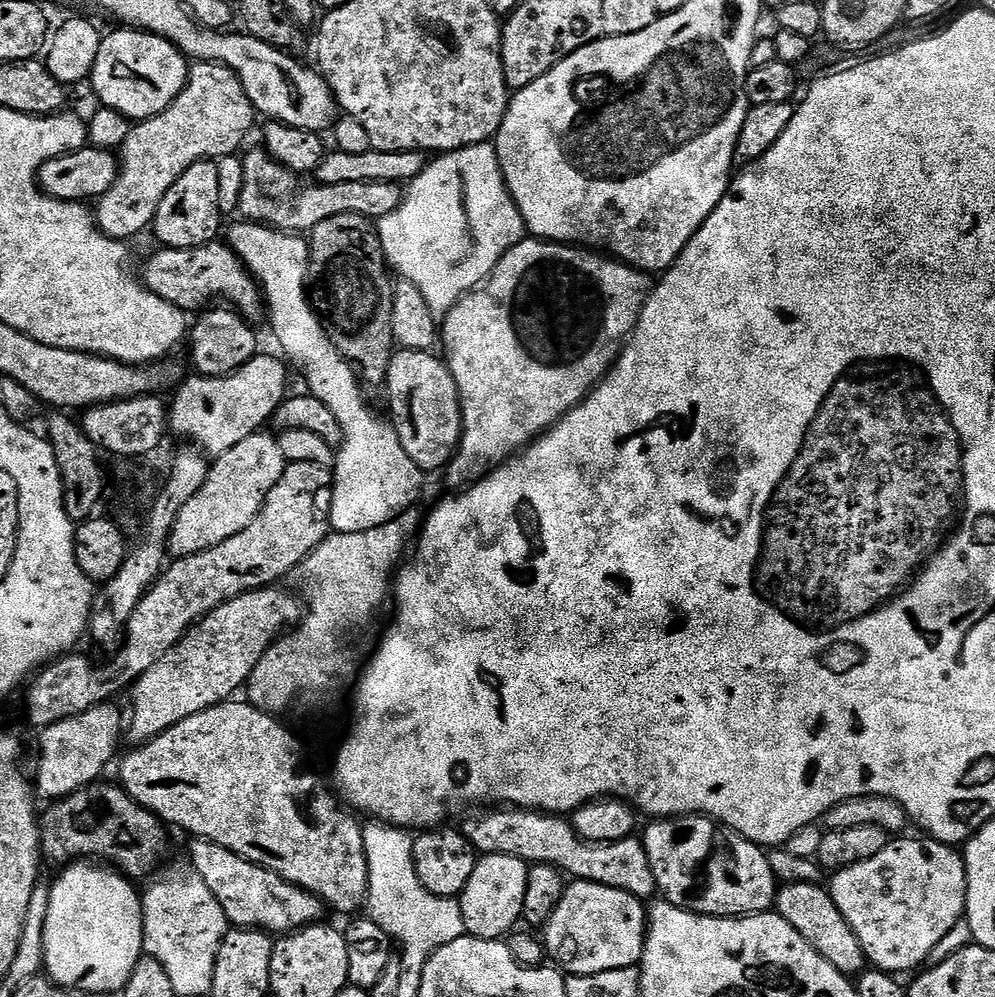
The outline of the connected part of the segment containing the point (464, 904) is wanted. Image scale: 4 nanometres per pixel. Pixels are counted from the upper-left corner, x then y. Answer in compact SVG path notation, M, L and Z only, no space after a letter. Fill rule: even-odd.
M481 855L477 859L474 874L470 874L466 890L458 897L467 935L479 940L503 941L521 923L529 867L527 862L513 856Z

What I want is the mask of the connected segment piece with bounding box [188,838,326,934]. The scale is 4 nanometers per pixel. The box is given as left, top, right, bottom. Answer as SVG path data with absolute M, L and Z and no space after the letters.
M196 838L191 843L192 845L188 848L188 856L192 859L191 867L202 878L202 882L206 882L206 886L210 886L210 894L214 894L214 898L218 898L218 906L222 906L229 925L235 926L237 929L259 929L268 934L287 934L299 932L301 928L319 924L325 919L326 905L320 897L302 890L296 884L286 882L278 874L274 874L254 862L235 856L233 852L214 842Z

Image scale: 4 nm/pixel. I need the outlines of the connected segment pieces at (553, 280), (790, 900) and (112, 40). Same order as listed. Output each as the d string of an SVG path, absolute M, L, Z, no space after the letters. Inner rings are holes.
M525 238L515 244L507 254L498 262L491 276L480 285L479 288L467 293L455 306L447 309L442 320L442 348L443 355L454 382L458 386L460 405L462 406L462 418L464 429L460 435L460 447L452 458L452 463L446 469L446 475L456 490L471 486L477 480L488 475L497 464L503 464L510 456L515 456L521 450L528 447L538 436L545 435L548 429L561 420L571 408L577 408L584 397L604 379L608 369L616 362L622 345L632 335L636 323L640 321L640 311L644 309L644 303L648 300L650 291L649 277L638 268L632 268L628 264L621 264L615 258L609 258L604 254L597 254L592 250L585 250L579 246L567 244L553 244L547 240Z
M785 884L777 891L776 902L774 905L776 915L786 918L834 970L838 970L843 976L849 978L859 977L865 971L866 957L854 930L842 918L842 910L834 902L831 891L820 884Z
M120 30L103 37L98 58L92 67L90 85L99 103L122 114L129 122L148 120L162 114L188 85L189 61L166 38L152 32Z

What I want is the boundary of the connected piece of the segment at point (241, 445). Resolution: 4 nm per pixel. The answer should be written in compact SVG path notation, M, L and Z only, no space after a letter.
M264 430L255 432L211 461L202 490L198 490L198 494L182 506L168 535L167 551L173 557L198 554L202 550L222 546L226 538L234 538L234 534L246 530L248 523L259 514L268 492L276 485L278 478L282 478L286 467L279 439L266 433Z

